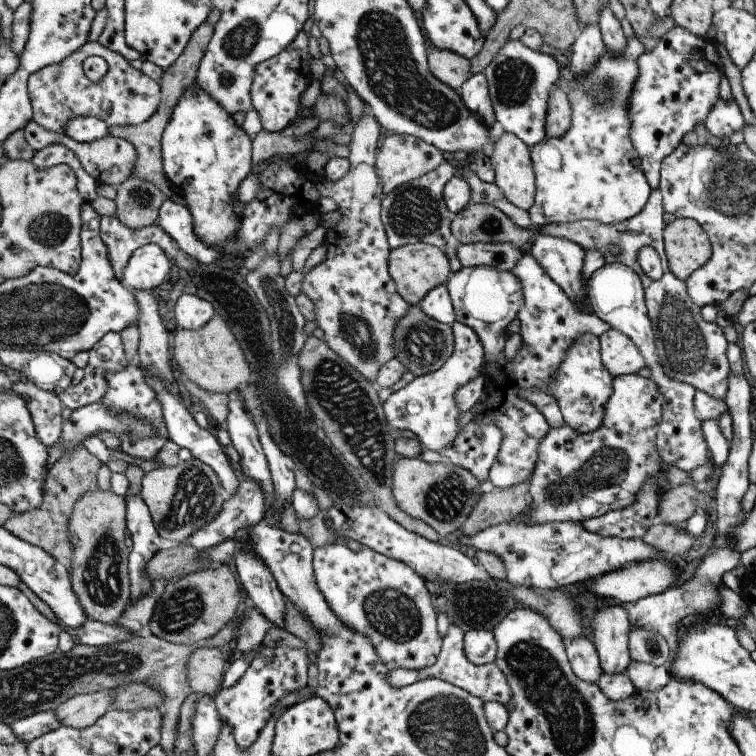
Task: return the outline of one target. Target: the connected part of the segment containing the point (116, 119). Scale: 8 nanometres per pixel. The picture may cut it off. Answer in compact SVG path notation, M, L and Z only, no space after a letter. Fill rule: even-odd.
M88 41L62 62L46 65L32 73L27 82L27 91L33 119L48 130L61 133L66 123L77 116L98 117L108 126L135 127L146 122L156 112L161 99L158 82L134 68L120 53L98 41ZM94 54L102 56L108 64L107 74L98 83L93 83L82 71L84 60Z

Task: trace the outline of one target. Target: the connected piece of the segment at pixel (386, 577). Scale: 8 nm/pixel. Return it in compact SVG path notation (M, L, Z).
M336 542L313 549L313 571L316 586L324 595L330 608L352 630L367 636L378 656L389 670L420 670L436 664L443 643L443 634L437 629L437 612L425 580L410 565L378 554L368 547L353 552L345 542Z

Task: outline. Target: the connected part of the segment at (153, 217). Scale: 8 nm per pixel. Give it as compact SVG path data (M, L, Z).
M130 177L116 187L115 215L131 229L141 229L156 222L165 197L159 188L147 180Z

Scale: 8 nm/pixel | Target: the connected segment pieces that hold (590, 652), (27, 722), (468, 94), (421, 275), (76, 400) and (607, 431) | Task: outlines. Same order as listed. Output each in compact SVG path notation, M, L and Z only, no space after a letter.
M580 635L569 640L565 649L576 676L586 682L596 683L603 670L594 643L585 635Z
M42 711L20 719L10 726L17 736L17 740L29 743L62 726L62 722L54 711Z
M484 73L472 75L458 93L466 108L477 116L489 129L494 126L495 112L489 95L489 86Z
M412 243L391 249L388 270L400 296L410 305L416 306L433 288L446 285L450 276L450 262L443 249L428 243Z
M107 332L89 350L85 377L76 385L70 385L59 394L64 406L70 410L92 403L99 403L108 390L108 378L120 372L124 364L120 333Z
M632 373L629 375L618 375L614 377L613 380L613 391L609 396L608 402L605 404L605 413L603 423L600 425L600 428L597 428L593 433L579 433L576 432L573 428L570 428L568 425L564 425L560 428L551 428L547 435L542 439L542 442L539 446L539 455L537 463L535 464L534 470L532 471L530 478L530 488L529 488L529 503L527 505L527 522L530 525L543 525L551 522L563 523L564 521L574 521L577 523L583 523L589 518L598 518L599 516L605 515L606 513L620 510L630 506L635 500L636 495L639 493L639 490L642 490L643 484L648 479L655 479L657 482L658 488L661 491L660 496L665 490L670 488L670 484L667 482L665 477L664 467L668 467L668 463L664 463L664 459L660 456L658 445L656 442L658 434L658 426L663 415L663 396L656 384L656 381L652 379L647 379L640 376L639 373Z

